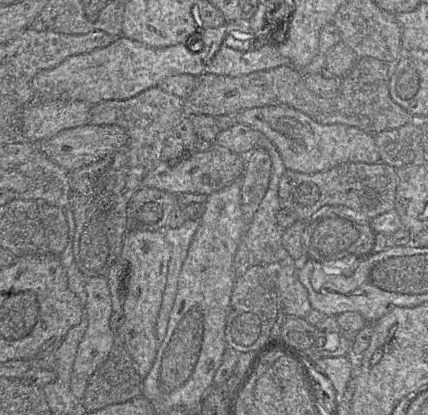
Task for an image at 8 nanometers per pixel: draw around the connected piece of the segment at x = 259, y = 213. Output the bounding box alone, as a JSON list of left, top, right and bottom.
[244,135,289,268]

